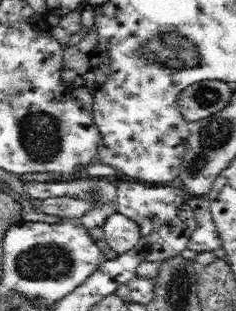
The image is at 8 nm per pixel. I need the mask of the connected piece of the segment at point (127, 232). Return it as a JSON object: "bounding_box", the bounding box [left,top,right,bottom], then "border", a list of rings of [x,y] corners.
{"bounding_box":[102,212,140,255],"border":[[[119,212],[113,213],[104,222],[102,228],[104,230],[104,248],[112,248],[119,255],[133,248],[140,239],[139,225]]]}

